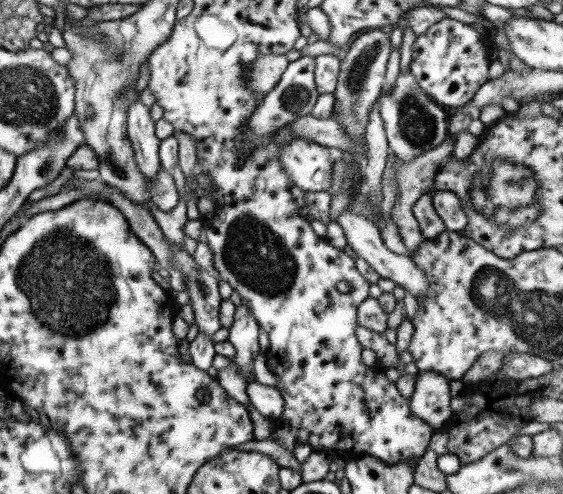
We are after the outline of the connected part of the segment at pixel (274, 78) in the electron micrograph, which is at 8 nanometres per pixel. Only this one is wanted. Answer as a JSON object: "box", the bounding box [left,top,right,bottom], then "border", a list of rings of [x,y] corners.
{"box":[248,54,288,96],"border":[[[268,54],[254,60],[248,72],[248,87],[265,96],[273,90],[288,65],[285,55]]]}

